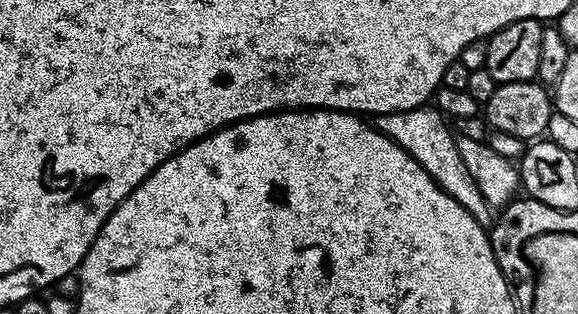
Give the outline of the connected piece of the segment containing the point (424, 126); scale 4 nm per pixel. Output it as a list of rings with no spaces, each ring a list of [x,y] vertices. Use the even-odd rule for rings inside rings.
[[[422,106],[402,112],[383,112],[376,117],[375,126],[384,136],[391,138],[403,150],[407,150],[407,154],[411,154],[411,158],[415,158],[415,162],[419,162],[419,166],[423,166],[423,170],[431,174],[433,181],[451,198],[455,198],[459,206],[463,206],[463,210],[470,212],[480,224],[490,223],[491,209],[486,204],[483,194],[479,194],[475,178],[471,178],[467,165],[463,163],[457,136],[442,112],[438,112],[433,106]]]

